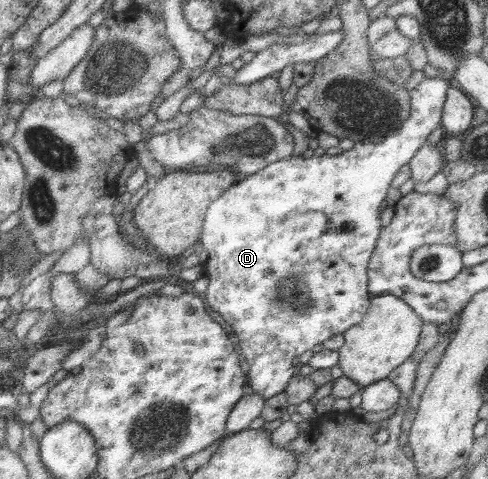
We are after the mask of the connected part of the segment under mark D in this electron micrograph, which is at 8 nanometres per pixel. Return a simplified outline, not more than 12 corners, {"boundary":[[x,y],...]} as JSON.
{"boundary":[[440,125],[277,160],[211,204],[204,298],[267,400],[361,322],[381,204]]}

